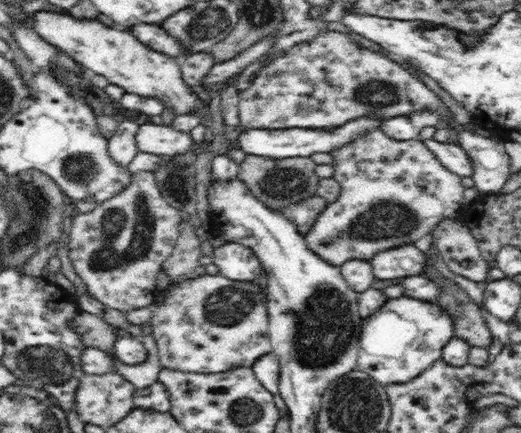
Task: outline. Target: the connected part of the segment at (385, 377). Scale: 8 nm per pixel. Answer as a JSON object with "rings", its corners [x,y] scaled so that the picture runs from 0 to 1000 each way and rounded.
{"rings":[[[774,684],[770,691],[747,691],[716,727],[695,741],[689,776],[689,801],[683,852],[704,861],[722,885],[737,896],[762,885],[789,882],[795,871],[808,866],[829,838],[848,824],[848,806],[873,776],[873,753],[866,730],[846,707],[825,693],[806,693],[795,686]]]}

